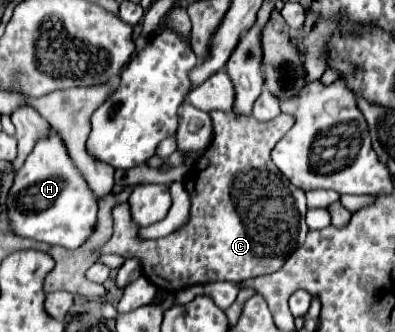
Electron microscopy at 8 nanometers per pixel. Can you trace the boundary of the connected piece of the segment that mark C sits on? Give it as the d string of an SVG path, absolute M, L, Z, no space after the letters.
M213 110L209 112L209 116L213 120L213 138L205 154L201 154L193 164L189 176L185 176L185 186L191 198L189 220L165 238L141 242L137 238L137 226L129 222L129 204L119 204L113 210L115 232L111 240L99 248L99 254L141 258L145 276L157 288L163 288L167 292L179 292L185 286L209 284L217 280L241 282L261 274L271 274L279 270L285 260L303 244L309 230L305 224L305 192L293 186L271 160L273 146L285 136L287 130L291 130L295 118L291 114L279 114L271 122L255 122L253 116L221 110Z

